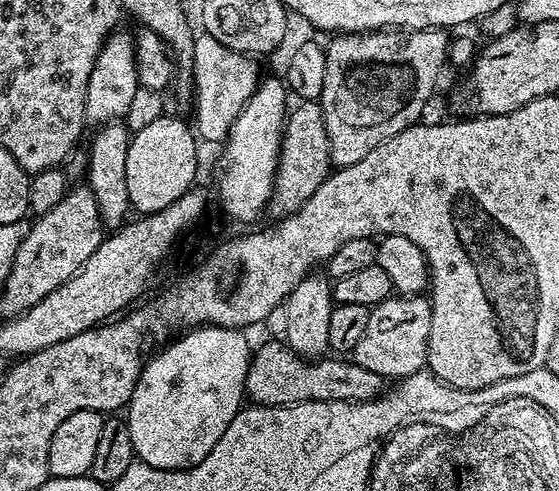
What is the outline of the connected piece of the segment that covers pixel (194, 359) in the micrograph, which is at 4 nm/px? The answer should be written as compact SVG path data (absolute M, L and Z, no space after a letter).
M199 326L186 332L183 338L175 340L171 346L166 346L154 359L147 361L142 368L142 374L138 377L136 388L132 392L128 403L128 421L130 424L130 435L132 436L132 444L134 445L134 453L137 461L147 462L154 470L187 470L196 464L200 464L200 460L204 460L212 448L215 448L216 442L220 440L220 436L224 435L224 430L231 424L233 418L238 411L243 409L244 399L246 398L246 377L248 376L248 368L252 357L252 345L245 338L242 330L229 330L223 326Z

